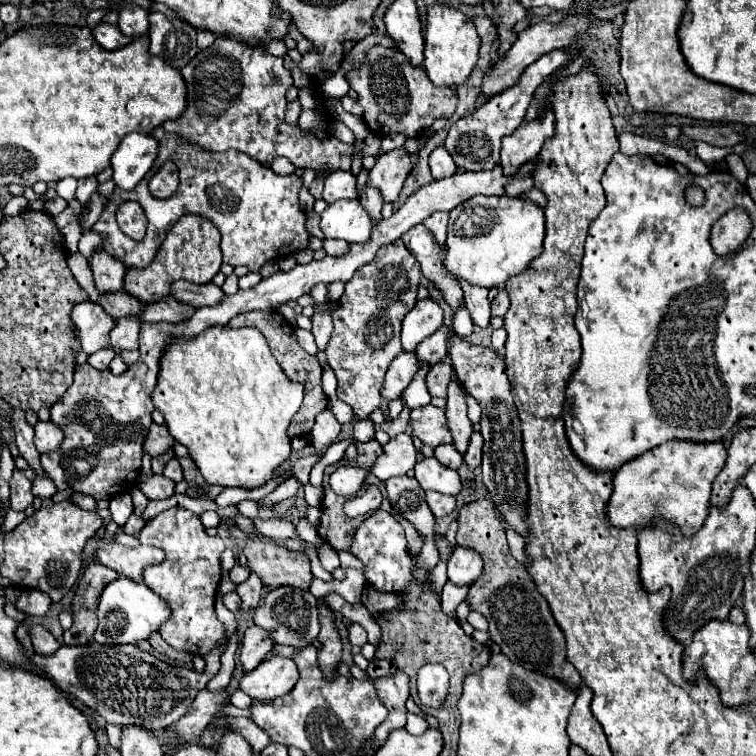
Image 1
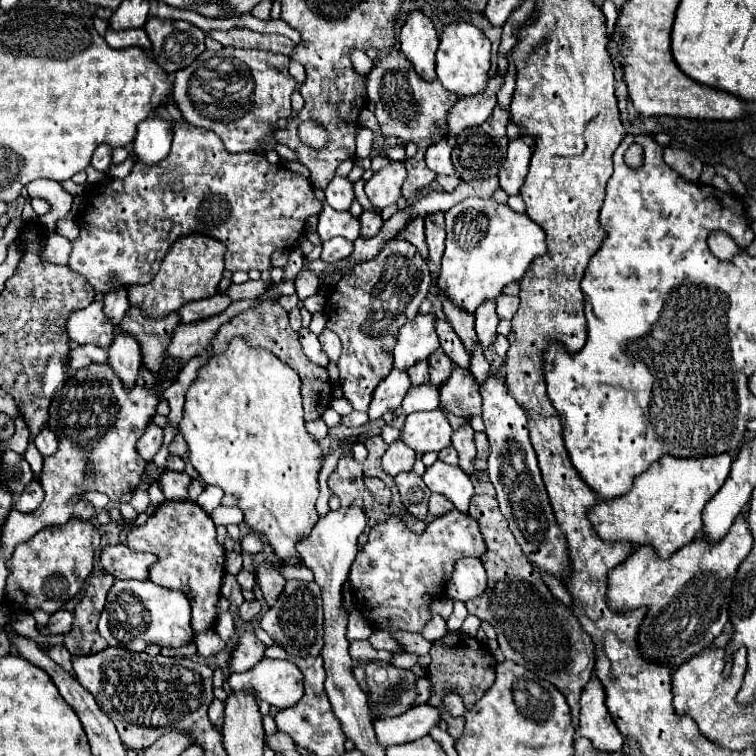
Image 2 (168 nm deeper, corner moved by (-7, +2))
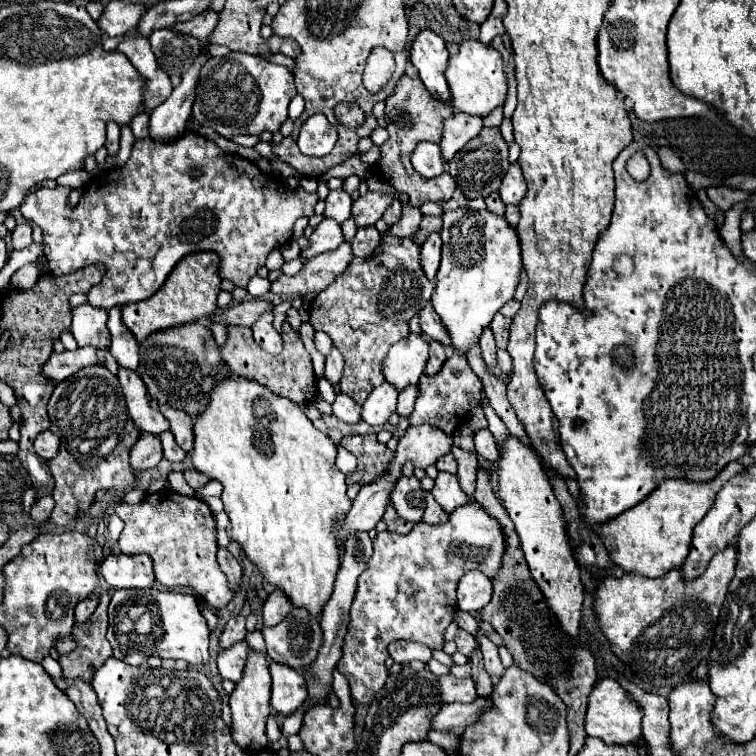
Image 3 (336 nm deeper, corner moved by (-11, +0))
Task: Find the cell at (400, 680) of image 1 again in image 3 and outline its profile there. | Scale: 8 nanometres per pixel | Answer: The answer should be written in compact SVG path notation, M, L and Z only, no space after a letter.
M445 675L441 677L441 699L445 703L451 701L463 701L463 703L471 703L477 697L475 693L475 685L473 679L459 679L453 675Z

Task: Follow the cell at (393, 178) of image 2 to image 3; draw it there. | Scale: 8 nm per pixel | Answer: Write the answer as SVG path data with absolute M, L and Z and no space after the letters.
M369 191L367 195L359 197L355 203L353 203L353 211L351 211L351 219L355 221L357 227L369 227L369 225L375 225L383 211L391 205L393 201L393 195L383 195L383 193L373 193Z

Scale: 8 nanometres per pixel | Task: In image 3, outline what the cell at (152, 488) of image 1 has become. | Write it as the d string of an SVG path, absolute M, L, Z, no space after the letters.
M187 469L185 471L185 481L193 487L193 489L199 489L203 485L207 485L211 481L209 475L203 475L201 471L195 471L195 469Z

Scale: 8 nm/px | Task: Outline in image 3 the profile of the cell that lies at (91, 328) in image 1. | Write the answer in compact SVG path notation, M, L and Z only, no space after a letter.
M79 305L73 309L71 333L79 347L91 345L97 349L107 349L111 335L107 329L107 311L95 309L91 305Z

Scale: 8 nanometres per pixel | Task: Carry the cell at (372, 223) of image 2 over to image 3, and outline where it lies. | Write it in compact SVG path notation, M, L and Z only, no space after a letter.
M361 227L361 229L357 229L355 239L351 243L353 255L361 257L361 259L369 257L377 249L379 241L381 241L381 235L379 235L379 231L375 227Z

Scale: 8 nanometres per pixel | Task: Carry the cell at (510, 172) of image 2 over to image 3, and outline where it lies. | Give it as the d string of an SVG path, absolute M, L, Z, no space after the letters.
M513 163L503 177L499 195L501 195L505 205L519 205L521 199L525 197L525 191L527 191L527 187L525 187L525 181L523 181L521 167L519 167L519 163Z

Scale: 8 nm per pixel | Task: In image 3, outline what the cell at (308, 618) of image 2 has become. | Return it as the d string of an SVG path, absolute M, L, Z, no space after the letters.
M291 609L291 613L275 627L261 629L271 661L303 669L309 667L321 647L321 625L305 609Z

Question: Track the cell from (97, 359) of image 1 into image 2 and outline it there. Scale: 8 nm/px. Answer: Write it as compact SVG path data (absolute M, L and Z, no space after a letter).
M81 345L69 353L69 367L83 369L91 363L107 363L107 349L95 345Z

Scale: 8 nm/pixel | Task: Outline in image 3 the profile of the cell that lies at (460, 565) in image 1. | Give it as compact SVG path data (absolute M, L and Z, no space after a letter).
M469 571L459 579L457 587L457 599L459 609L467 613L481 611L491 601L493 585L481 571Z

